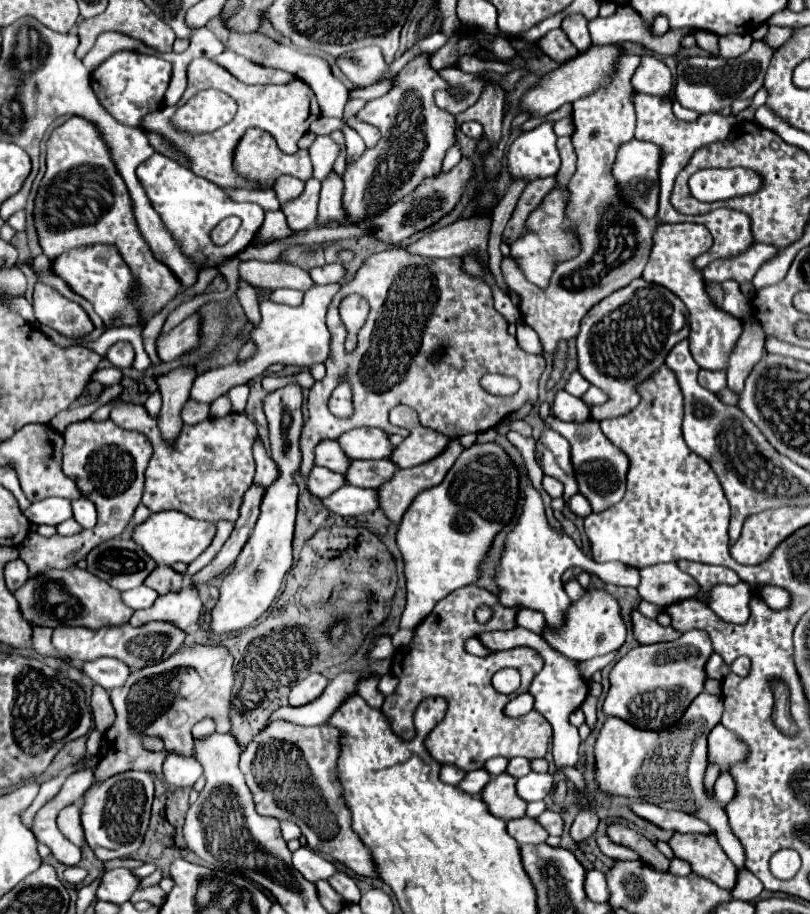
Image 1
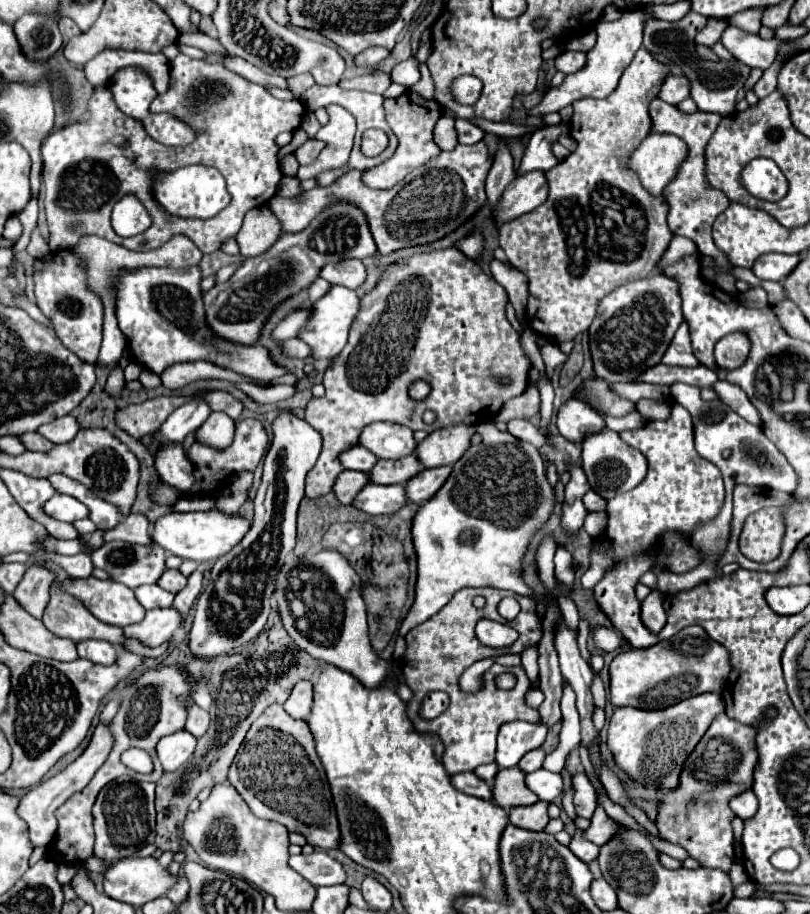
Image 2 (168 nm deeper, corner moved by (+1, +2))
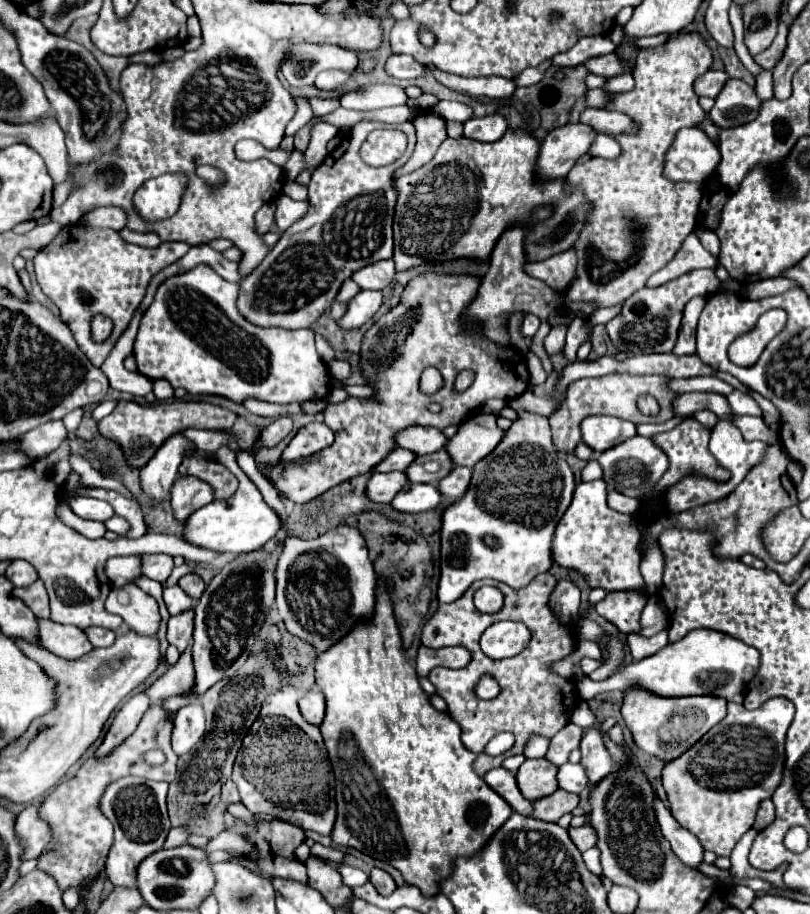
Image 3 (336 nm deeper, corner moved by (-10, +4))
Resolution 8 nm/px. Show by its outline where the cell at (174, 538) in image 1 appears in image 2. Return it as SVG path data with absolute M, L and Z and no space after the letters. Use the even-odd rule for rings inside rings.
M216 510L188 512L188 514L168 512L154 522L152 542L158 544L160 548L164 548L168 554L180 556L182 560L208 562L208 560L216 560L222 554L226 554L228 550L232 550L244 538L248 528L250 528L250 524L242 516L224 516Z

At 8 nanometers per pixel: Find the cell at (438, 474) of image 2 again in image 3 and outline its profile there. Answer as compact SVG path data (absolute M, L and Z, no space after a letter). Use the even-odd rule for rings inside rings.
M455 466L453 472L449 476L445 476L439 482L439 492L443 496L453 496L453 498L461 498L471 482L471 472L473 468L465 468L465 466Z

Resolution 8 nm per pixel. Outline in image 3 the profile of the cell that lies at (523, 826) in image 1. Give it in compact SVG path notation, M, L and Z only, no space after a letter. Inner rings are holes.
M557 790L551 796L545 796L545 798L533 802L533 806L535 806L533 816L543 820L543 822L557 822L563 814L571 812L573 808L577 808L577 804L579 804L579 796L577 794Z

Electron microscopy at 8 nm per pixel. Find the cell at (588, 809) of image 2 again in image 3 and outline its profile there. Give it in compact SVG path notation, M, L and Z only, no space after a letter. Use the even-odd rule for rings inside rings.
M587 730L583 740L581 740L581 762L587 768L587 776L591 780L591 784L597 784L599 780L603 780L613 764L611 764L611 756L603 744L603 734L599 730Z

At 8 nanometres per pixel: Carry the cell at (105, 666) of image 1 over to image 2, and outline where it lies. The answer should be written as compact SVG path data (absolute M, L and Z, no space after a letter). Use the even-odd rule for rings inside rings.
M104 640L78 642L78 656L90 662L96 662L100 666L112 666L112 662L116 662L116 654L118 650L110 642L104 642Z

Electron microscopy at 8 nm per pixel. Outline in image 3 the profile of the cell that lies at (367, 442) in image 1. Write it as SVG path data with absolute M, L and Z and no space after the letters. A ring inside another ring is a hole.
M417 426L405 428L403 432L399 432L395 436L395 440L401 448L409 448L417 456L433 454L433 452L445 448L445 444L447 444L447 436L441 430L437 430L437 428L417 428Z

